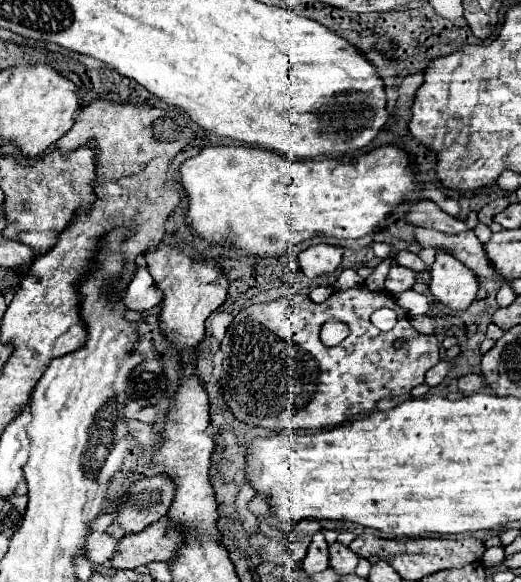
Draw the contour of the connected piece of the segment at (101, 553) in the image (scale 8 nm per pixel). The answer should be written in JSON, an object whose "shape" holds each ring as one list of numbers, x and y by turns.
{"shape":[[93,531,89,537,87,537,87,559,91,563,107,563,113,555,115,555,115,549,117,549,117,539,109,533,101,533,101,531]]}

